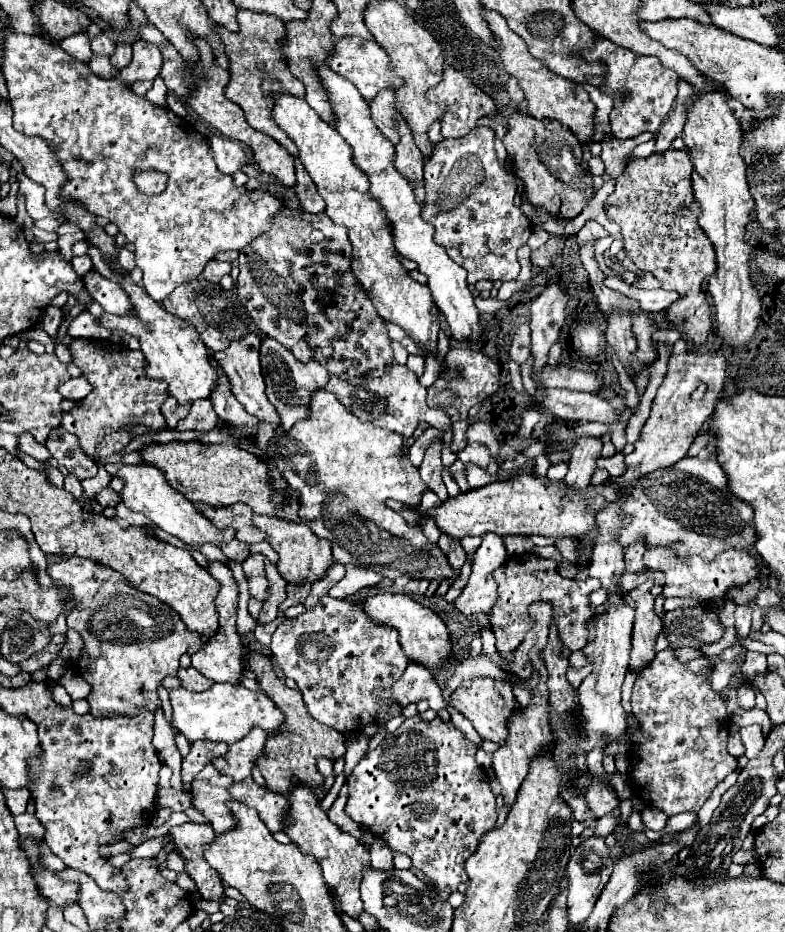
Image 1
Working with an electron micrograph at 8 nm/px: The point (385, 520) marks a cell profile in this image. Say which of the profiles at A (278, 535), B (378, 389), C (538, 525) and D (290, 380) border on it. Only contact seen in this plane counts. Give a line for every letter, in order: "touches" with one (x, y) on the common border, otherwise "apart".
A: touches (323, 538)
B: touches (360, 418)
C: touches (399, 513)
D: touches (306, 411)

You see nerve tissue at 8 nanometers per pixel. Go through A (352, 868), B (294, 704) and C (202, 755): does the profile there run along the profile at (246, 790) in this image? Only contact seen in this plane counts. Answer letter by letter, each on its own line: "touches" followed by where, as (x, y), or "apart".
A: touches (285, 811)
B: touches (274, 790)
C: apart

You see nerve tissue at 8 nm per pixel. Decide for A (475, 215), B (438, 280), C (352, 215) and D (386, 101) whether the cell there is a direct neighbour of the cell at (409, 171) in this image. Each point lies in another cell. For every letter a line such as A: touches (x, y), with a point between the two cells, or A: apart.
A: touches (423, 181)
B: touches (403, 176)
C: apart
D: touches (394, 129)

